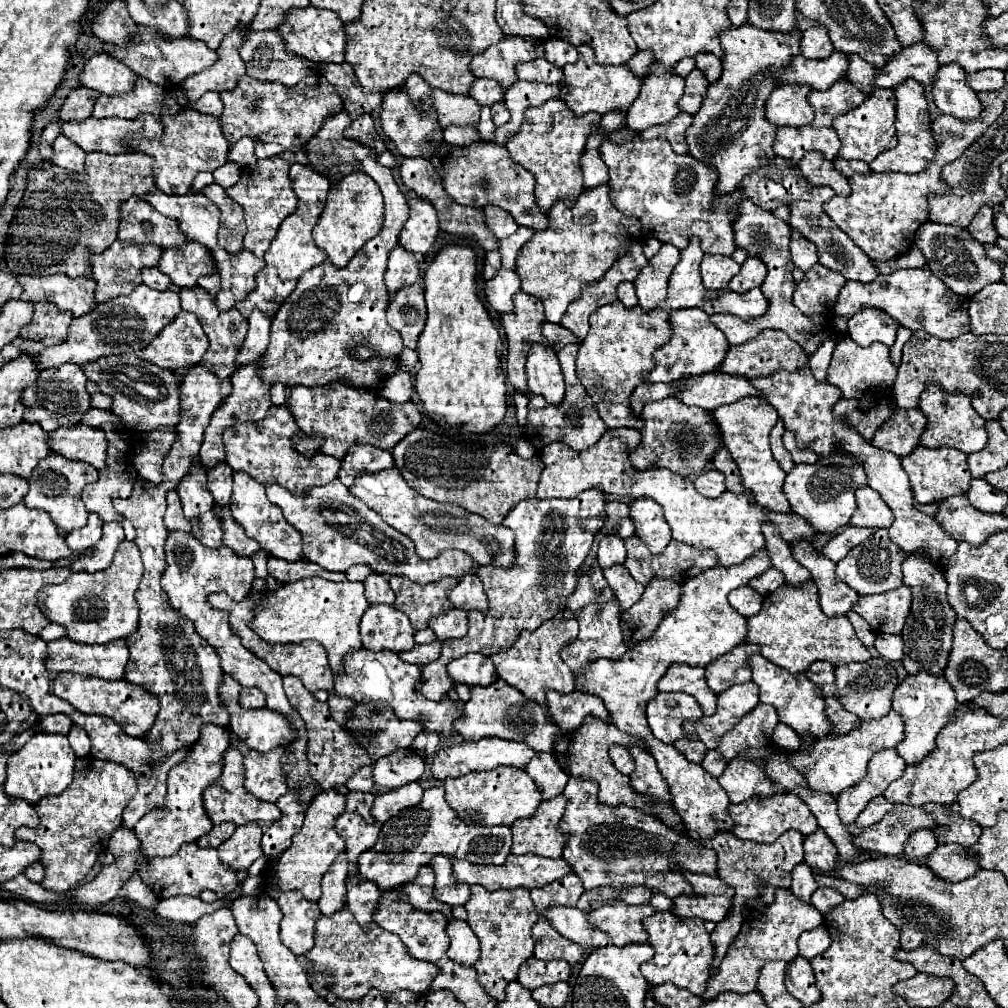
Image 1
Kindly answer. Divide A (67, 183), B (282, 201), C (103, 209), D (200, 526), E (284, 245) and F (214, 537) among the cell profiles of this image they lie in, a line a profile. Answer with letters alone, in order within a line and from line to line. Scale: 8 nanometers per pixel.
A C
B
D F
E

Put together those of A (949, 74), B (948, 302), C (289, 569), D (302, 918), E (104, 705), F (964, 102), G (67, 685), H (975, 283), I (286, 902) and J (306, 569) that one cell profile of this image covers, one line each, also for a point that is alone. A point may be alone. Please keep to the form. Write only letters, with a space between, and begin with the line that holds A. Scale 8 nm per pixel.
A F
B
C J
D I
E G
H

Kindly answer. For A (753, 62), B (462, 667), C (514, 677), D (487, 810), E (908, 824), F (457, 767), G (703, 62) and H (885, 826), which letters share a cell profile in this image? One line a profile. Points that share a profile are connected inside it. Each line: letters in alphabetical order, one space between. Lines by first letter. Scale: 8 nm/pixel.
A
B
C
D
E H
F
G

